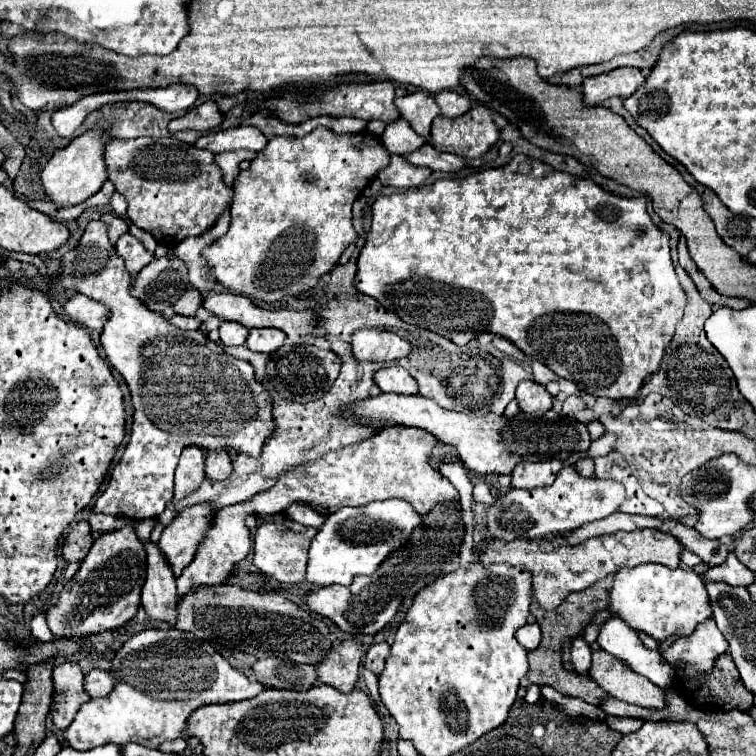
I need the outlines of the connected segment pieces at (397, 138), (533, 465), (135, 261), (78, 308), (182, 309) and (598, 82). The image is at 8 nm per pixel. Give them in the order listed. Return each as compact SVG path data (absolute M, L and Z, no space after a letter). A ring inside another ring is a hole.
M400 118L386 126L386 130L382 134L382 142L390 154L410 154L412 150L420 148L426 140L422 136L418 136L410 128L410 124Z
M580 452L570 456L568 460L546 460L546 462L518 462L512 476L510 476L510 486L512 488L540 488L548 486L554 482L558 470L564 466L574 465L580 458L588 456L588 452Z
M122 234L122 236L118 238L118 242L116 242L114 248L116 248L116 252L124 258L126 270L128 270L132 276L136 276L136 274L138 274L146 264L150 264L152 258L154 258L154 254L148 252L148 250L142 246L142 242L136 240L132 234Z
M84 294L72 296L72 298L64 304L64 314L66 314L74 324L78 324L78 326L82 326L82 328L88 328L88 330L98 330L98 332L102 330L104 322L108 320L108 310L106 310L102 304L86 298Z
M190 288L190 290L186 290L186 292L180 296L180 300L176 302L176 306L174 306L174 314L196 316L200 304L202 304L202 296L200 296L200 292L194 290L194 288Z
M616 68L612 72L604 72L600 76L590 76L582 84L584 104L596 106L612 96L628 98L644 82L646 82L646 74L636 68Z

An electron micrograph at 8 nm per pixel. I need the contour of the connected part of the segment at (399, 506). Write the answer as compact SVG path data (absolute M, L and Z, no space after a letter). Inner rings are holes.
M404 500L370 502L362 508L340 508L330 514L310 542L306 582L316 586L350 586L358 574L374 574L388 554L406 544L410 532L422 524L422 518Z

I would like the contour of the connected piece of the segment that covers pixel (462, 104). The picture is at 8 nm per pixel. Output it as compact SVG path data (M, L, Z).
M442 90L434 98L442 110L442 116L448 116L448 118L458 118L464 112L468 112L472 106L472 100L468 98L468 94L460 94L454 90Z

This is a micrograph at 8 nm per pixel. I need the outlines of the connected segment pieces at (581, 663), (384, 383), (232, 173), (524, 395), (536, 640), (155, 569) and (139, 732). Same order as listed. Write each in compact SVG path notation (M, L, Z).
M576 638L572 642L572 648L570 648L570 660L572 660L572 666L578 674L586 674L588 672L588 666L590 666L590 646L582 640L582 638Z
M388 366L374 374L374 382L382 392L392 394L418 394L416 380L402 366Z
M234 150L234 152L222 152L222 154L216 154L216 166L220 166L222 170L222 178L224 178L224 184L226 186L232 186L232 180L236 178L238 174L238 164L242 160L252 160L256 156L256 152L252 150Z
M522 380L516 388L516 400L522 412L532 412L532 414L544 414L546 410L552 408L552 396L550 392L534 382L534 380Z
M527 623L526 626L516 630L516 640L526 648L534 650L541 642L541 630L537 623Z
M144 540L146 548L146 582L142 588L142 606L152 620L158 622L174 622L176 620L176 578L172 568L168 568L168 560L160 554L160 546Z
M152 628L132 634L120 650L116 650L116 656L112 658L112 670L110 674L116 678L114 690L96 700L84 702L76 714L76 722L65 730L63 737L69 746L76 750L90 750L94 746L114 742L136 742L152 748L160 748L166 740L176 740L178 736L186 738L186 720L188 716L204 706L204 704L224 704L224 702L236 702L236 700L250 700L256 698L264 686L260 682L252 682L242 672L232 668L224 656L220 656L208 642L196 638L194 634L176 630L176 628Z

